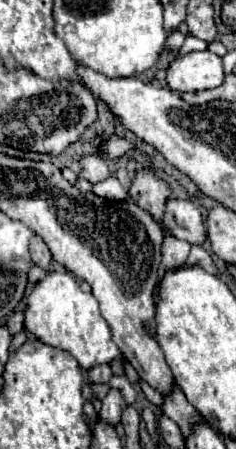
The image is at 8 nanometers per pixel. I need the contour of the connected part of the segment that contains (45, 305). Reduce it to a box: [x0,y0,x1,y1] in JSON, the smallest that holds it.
[24,271,120,371]

